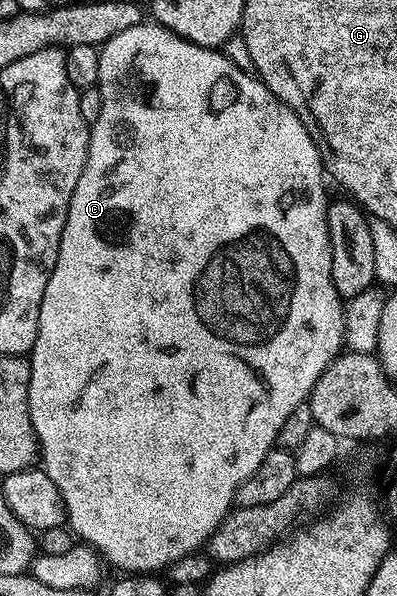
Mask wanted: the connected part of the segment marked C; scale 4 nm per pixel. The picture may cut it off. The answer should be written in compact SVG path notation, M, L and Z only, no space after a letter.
M153 20L139 22L134 28L126 28L126 32L118 32L118 36L104 43L99 47L99 51L98 85L102 92L102 112L98 112L98 120L90 126L86 164L82 168L82 176L78 176L78 188L74 188L74 196L70 196L70 208L66 212L66 224L60 237L58 260L42 296L38 336L30 351L32 371L28 403L42 468L50 476L50 480L58 484L58 490L64 500L66 522L73 535L81 543L98 551L107 561L109 558L120 572L160 572L176 560L199 551L205 545L207 538L220 526L220 521L233 509L238 488L242 488L242 484L246 484L246 480L250 480L250 476L258 472L258 464L262 464L262 460L266 460L268 453L276 446L276 437L278 432L282 432L286 416L290 416L290 412L294 412L298 404L307 402L318 376L322 376L324 369L341 354L344 346L344 302L334 288L332 279L332 237L328 234L330 197L328 198L327 192L324 191L326 171L318 148L310 132L306 132L306 124L302 124L299 116L285 102L278 100L278 96L274 96L274 92L270 92L270 88L266 88L266 84L260 81L255 73L238 68L238 64L231 62L219 49L200 47Z

